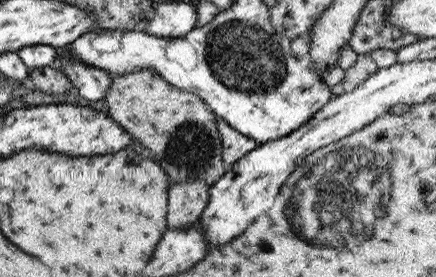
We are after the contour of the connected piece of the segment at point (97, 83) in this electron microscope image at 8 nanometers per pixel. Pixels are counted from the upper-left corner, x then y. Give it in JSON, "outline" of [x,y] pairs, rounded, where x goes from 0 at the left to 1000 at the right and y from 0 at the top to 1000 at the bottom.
{"outline":[[[154,166],[124,170],[128,213],[124,231],[135,231],[133,245],[158,289],[163,310],[179,325],[183,354],[197,361],[234,361],[241,332],[252,318],[252,267],[243,253],[206,245],[193,238],[188,224],[174,224],[161,202],[161,173]]]}

